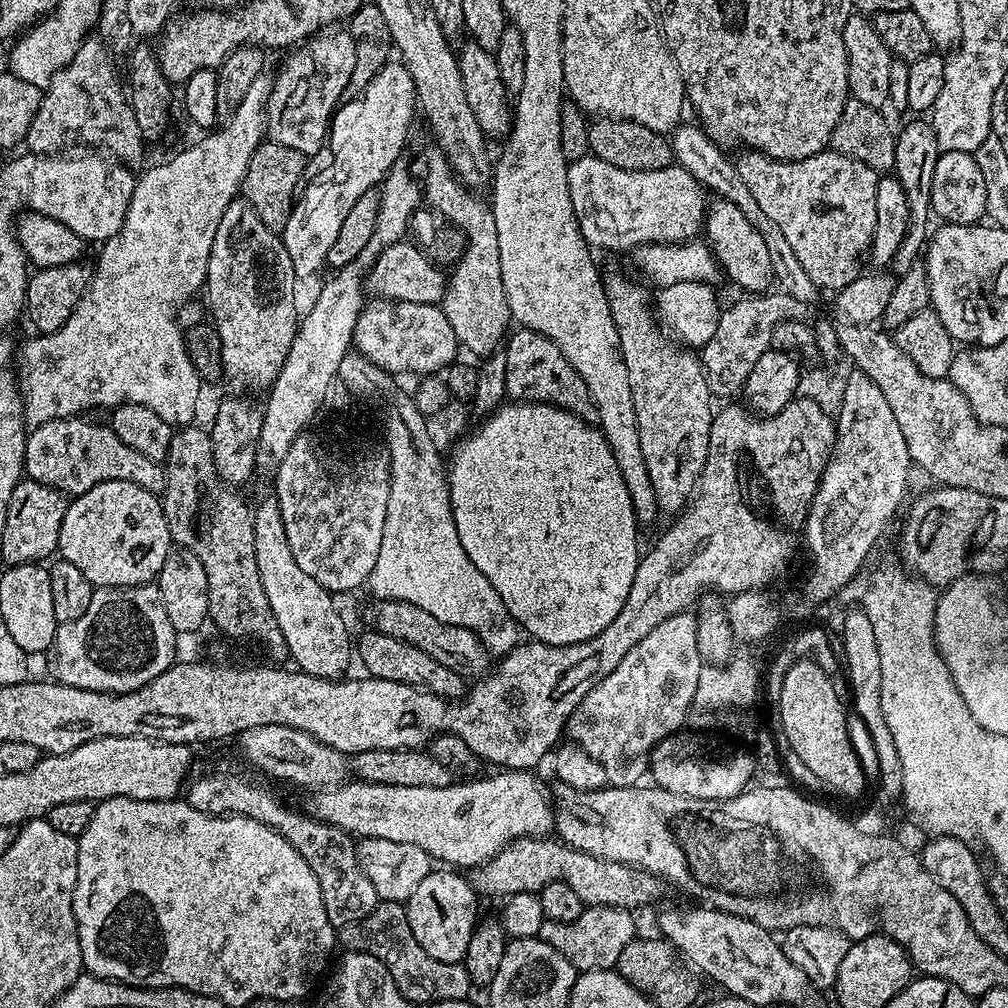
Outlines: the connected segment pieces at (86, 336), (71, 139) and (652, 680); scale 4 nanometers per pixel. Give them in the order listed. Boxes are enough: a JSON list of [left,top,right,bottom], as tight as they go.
[[18,74,272,426],[24,38,146,170],[566,611,702,788]]

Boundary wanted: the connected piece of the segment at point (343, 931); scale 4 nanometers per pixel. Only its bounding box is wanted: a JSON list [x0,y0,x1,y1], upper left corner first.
[338,900,473,1006]

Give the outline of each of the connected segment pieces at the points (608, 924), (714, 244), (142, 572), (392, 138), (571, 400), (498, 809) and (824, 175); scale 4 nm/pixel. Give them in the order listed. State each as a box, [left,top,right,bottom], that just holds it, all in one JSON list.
[[539,906,637,973],[703,198,774,294],[58,480,173,588],[282,62,417,277],[505,326,599,425],[306,770,554,870],[734,150,878,294]]

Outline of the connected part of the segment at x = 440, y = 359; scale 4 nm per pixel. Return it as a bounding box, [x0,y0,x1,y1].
[355,298,458,374]

